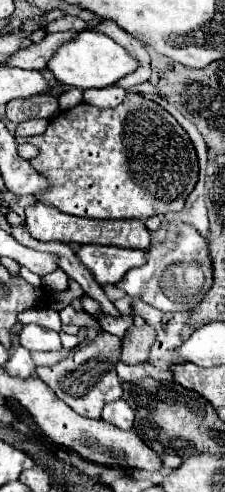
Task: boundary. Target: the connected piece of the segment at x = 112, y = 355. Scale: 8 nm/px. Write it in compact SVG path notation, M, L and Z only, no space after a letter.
M99 332L95 340L81 344L75 352L71 352L65 360L53 366L39 366L39 378L77 414L85 414L89 418L101 418L101 410L107 402L119 400L123 390L119 376L115 372L115 364L121 356L121 338L109 332Z

